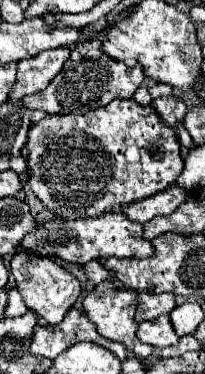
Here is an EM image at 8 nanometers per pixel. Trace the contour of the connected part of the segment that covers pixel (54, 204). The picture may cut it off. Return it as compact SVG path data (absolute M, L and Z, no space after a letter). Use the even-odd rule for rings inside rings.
M113 99L109 105L105 105L101 109L95 109L95 111L89 111L85 115L45 115L41 121L31 123L31 129L27 133L27 151L29 151L29 155L27 155L27 167L29 167L27 183L29 183L29 187L43 201L43 205L49 207L49 211L53 215L59 215L63 219L91 219L91 217L101 217L101 215L105 215L109 211L119 211L123 205L129 205L129 203L141 201L145 197L151 197L151 195L155 195L159 191L165 191L167 187L171 187L177 181L179 173L183 171L183 159L181 159L181 153L179 153L179 141L177 141L173 129L163 125L163 121L153 111L153 107L149 107L149 105L141 107L133 99ZM131 147L137 149L137 159L127 157L127 151Z

